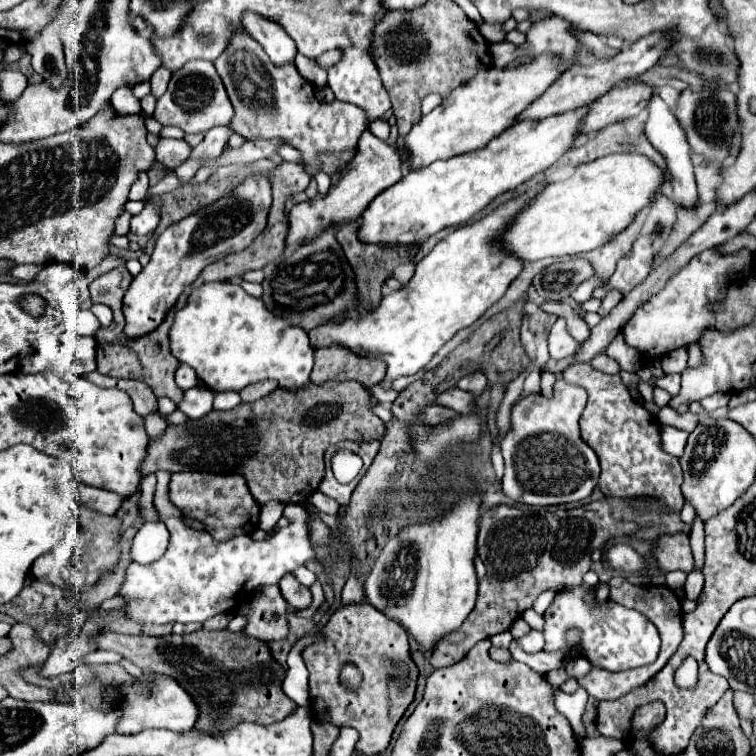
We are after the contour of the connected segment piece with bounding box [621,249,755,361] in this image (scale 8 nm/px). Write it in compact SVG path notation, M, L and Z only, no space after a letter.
M711 249L695 255L687 267L683 267L663 287L663 291L635 311L633 319L621 331L625 343L635 347L647 361L655 361L667 351L675 351L689 341L697 341L705 327L713 327L713 313L707 309L707 305L725 297L725 289L729 287L725 275L729 269L737 269L741 275L751 275L755 269L753 253L743 249L735 255L719 255Z

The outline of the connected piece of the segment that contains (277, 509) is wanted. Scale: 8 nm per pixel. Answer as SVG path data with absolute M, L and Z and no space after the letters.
M267 501L261 505L261 515L259 515L259 529L271 533L277 525L277 521L283 517L285 505L281 501Z

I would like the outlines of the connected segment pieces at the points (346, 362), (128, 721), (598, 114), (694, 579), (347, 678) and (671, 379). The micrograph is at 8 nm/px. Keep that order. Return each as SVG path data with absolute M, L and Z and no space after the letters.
M329 345L327 349L315 351L315 367L311 373L313 383L323 381L359 381L361 385L377 385L385 377L383 361L367 361L367 357L359 357L351 353L351 349L343 349L341 345Z
M155 675L155 691L149 691L145 695L139 693L129 693L131 699L127 699L127 705L123 707L119 725L117 725L117 733L123 735L131 735L131 733L139 733L143 729L169 729L169 731L191 731L195 727L195 721L199 717L199 707L195 705L195 701L191 701L191 695L175 681L175 679L167 679L163 675Z
M629 81L617 85L607 95L589 105L589 113L585 117L587 121L583 121L581 127L583 135L643 113L647 109L647 101L651 101L655 93L657 89L643 81Z
M689 573L685 581L685 597L687 599L697 599L703 589L703 575L701 573Z
M347 665L345 669L343 669L343 673L341 673L341 681L343 683L347 683L349 687L357 687L359 685L359 671L355 669L355 665Z
M677 373L675 375L663 375L655 381L655 385L669 391L671 395L677 395L679 389L681 389L681 375L677 375Z

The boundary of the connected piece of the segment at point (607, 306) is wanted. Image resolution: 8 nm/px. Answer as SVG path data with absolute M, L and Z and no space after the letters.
M613 289L611 293L607 293L605 299L603 299L603 303L601 303L601 311L603 311L603 315L609 313L621 299L623 299L623 295L621 295L621 293L615 293L615 289Z

